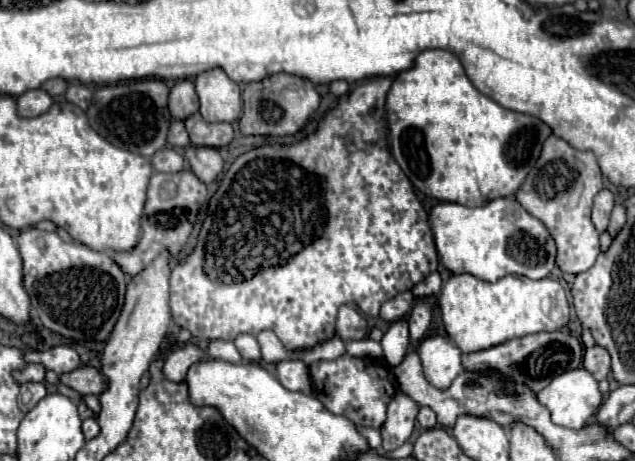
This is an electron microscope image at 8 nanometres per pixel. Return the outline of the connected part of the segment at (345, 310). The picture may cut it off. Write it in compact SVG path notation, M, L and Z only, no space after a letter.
M341 306L335 334L345 342L361 340L367 336L367 322L353 306Z

